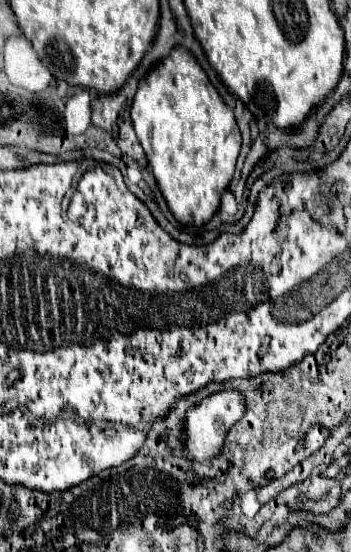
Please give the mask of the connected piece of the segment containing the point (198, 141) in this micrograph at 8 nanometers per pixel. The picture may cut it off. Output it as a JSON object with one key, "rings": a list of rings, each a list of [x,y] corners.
{"rings":[[[176,47],[168,57],[164,57],[144,81],[140,81],[136,97],[130,109],[132,125],[138,141],[146,153],[158,187],[177,221],[182,225],[201,227],[212,219],[220,207],[220,197],[228,189],[234,175],[236,157],[240,153],[240,129],[234,119],[234,111],[222,101],[216,87],[210,83],[204,69],[198,65],[196,57],[186,47]]]}

